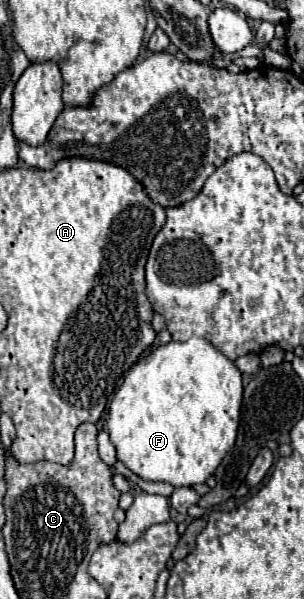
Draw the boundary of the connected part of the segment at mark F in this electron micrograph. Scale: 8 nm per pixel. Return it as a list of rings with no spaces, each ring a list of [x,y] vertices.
[[[190,338],[186,342],[168,342],[148,348],[128,370],[124,384],[114,394],[106,430],[116,448],[118,460],[136,476],[152,482],[168,482],[174,488],[204,484],[218,468],[224,454],[234,446],[242,404],[242,374],[206,338]]]

